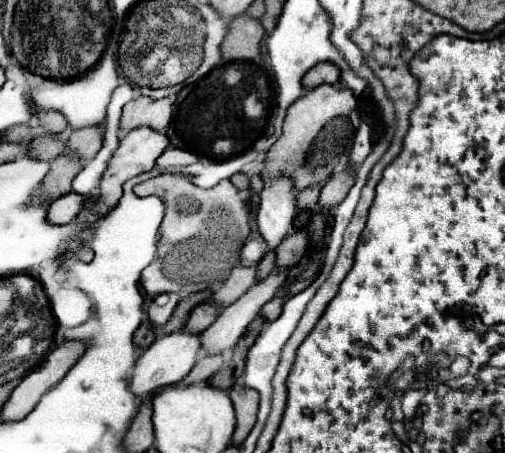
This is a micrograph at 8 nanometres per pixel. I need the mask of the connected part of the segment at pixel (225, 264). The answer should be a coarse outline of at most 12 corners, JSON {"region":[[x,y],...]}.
{"region":[[185,176],[133,188],[159,196],[149,296],[223,282],[249,236],[241,192]]}

